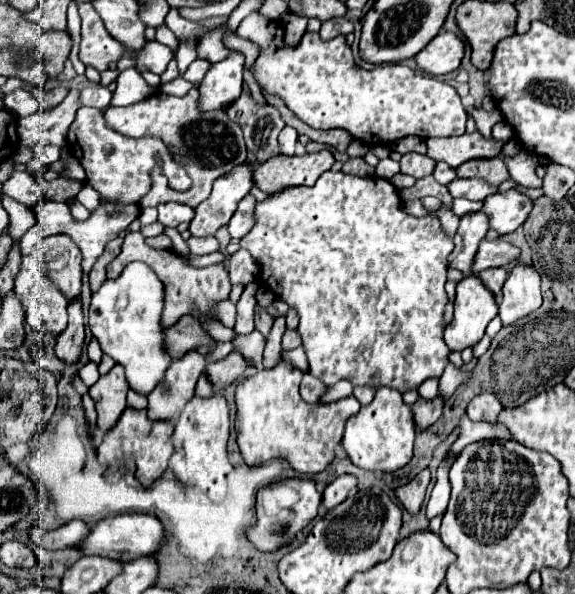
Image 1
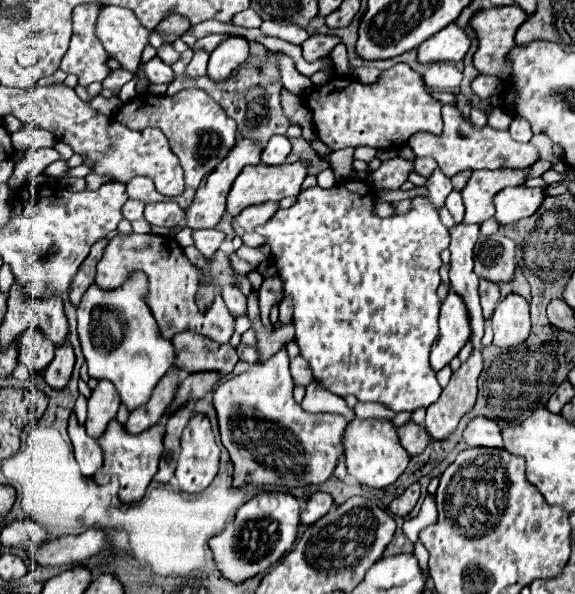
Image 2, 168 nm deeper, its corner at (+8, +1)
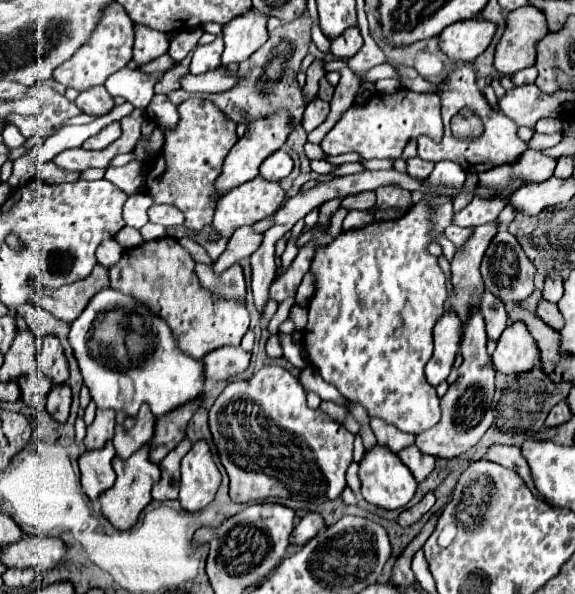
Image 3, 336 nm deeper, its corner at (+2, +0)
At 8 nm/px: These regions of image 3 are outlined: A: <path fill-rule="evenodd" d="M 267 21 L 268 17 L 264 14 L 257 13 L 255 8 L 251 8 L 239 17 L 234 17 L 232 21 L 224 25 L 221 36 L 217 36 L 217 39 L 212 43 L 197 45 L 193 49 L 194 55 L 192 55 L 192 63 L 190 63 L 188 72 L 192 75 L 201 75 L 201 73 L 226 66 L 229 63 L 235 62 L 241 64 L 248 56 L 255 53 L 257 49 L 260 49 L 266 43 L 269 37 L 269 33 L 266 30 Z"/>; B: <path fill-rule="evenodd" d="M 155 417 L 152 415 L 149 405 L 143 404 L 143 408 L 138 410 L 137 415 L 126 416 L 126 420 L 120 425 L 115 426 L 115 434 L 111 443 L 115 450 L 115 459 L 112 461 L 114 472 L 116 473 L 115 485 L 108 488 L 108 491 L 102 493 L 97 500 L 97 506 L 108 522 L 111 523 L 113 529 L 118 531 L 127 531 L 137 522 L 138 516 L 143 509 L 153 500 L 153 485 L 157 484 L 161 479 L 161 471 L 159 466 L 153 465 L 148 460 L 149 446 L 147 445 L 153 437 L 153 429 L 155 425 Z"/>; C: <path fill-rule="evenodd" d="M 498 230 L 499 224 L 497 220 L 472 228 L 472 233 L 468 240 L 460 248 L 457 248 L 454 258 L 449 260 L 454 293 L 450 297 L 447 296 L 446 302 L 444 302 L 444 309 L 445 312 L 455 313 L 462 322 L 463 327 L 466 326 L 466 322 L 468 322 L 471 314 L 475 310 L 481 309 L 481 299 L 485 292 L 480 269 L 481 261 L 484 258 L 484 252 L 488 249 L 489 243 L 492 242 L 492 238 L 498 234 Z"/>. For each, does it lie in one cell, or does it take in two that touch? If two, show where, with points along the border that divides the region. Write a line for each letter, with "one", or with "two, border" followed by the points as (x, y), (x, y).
A: two, border (221, 35), (224, 45), (220, 55), (221, 65)
B: two, border (146, 445), (140, 447), (127, 458), (120, 459), (117, 456), (115, 457)
C: one

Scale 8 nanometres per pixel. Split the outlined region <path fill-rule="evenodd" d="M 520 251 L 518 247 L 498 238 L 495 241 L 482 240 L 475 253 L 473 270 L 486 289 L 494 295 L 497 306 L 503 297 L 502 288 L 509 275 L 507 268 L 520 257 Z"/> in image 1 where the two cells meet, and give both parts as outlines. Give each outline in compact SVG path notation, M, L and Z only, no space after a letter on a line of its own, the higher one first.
M499 238L495 241L484 239L475 253L473 270L479 275L481 271L492 268L508 268L512 261L520 257L520 251L518 247Z
M492 268L488 270L481 271L479 274L480 281L486 286L486 289L494 295L494 300L496 305L499 306L499 302L503 297L502 288L504 282L508 278L509 270L507 268Z

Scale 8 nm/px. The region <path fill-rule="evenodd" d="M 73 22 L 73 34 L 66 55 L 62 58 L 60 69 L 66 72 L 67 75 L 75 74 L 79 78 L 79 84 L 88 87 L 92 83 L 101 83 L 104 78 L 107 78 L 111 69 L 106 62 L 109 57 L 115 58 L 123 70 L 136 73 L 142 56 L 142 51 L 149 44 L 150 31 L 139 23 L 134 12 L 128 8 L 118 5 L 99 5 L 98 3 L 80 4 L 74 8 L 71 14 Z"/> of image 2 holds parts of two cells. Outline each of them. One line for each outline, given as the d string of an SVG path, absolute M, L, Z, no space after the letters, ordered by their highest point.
M85 3L74 8L71 14L73 34L60 63L60 69L67 75L75 74L84 87L101 83L111 72L106 64L109 55L95 31L99 7L98 3Z
M101 5L95 31L107 55L115 58L123 70L136 73L150 31L142 27L134 12L123 6Z

